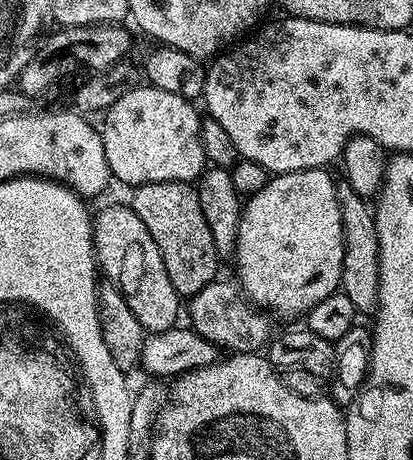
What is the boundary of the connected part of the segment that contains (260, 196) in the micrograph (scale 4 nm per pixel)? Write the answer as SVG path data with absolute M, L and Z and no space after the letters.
M316 167L273 175L267 185L263 185L263 189L244 200L237 234L235 279L250 303L274 316L282 315L285 319L304 316L315 305L319 305L323 297L335 293L341 286L343 219L336 199L337 183L329 177L329 173L328 170Z

